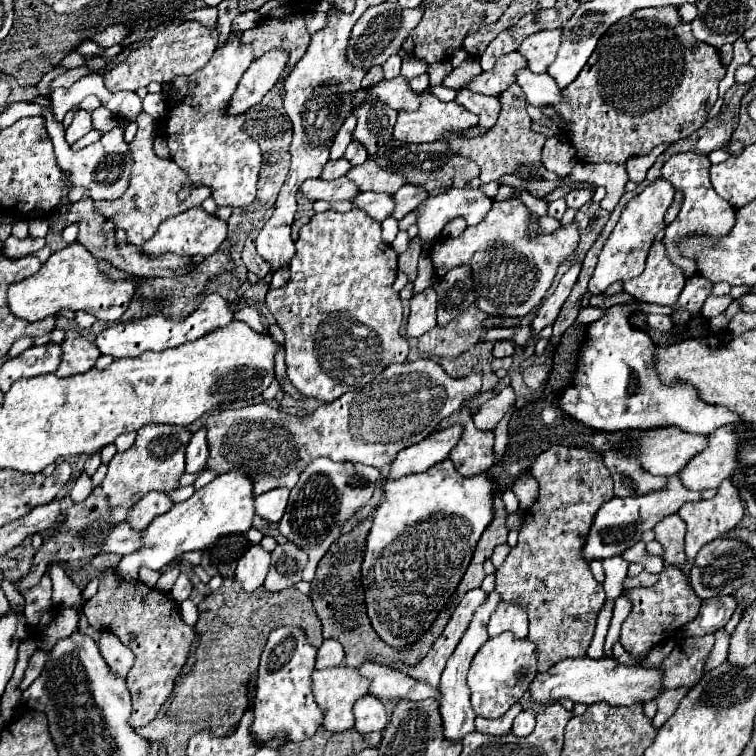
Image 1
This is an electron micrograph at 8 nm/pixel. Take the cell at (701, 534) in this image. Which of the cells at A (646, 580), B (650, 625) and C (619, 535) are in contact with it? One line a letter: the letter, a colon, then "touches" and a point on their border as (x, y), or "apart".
A: apart
B: touches (684, 574)
C: touches (689, 501)

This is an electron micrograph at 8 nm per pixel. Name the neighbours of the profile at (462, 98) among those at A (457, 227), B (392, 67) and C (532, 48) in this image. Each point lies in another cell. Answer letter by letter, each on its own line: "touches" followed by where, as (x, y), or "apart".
A: apart
B: apart
C: apart

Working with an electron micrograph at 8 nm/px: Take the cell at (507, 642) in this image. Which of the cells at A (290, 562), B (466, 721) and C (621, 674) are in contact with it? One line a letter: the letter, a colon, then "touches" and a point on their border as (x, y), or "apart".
A: apart
B: touches (466, 680)
C: touches (530, 681)

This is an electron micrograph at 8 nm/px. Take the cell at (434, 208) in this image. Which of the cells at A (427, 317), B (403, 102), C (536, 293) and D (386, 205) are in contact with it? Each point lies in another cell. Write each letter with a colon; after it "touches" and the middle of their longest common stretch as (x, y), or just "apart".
A: apart
B: apart
C: touches (484, 216)
D: apart

